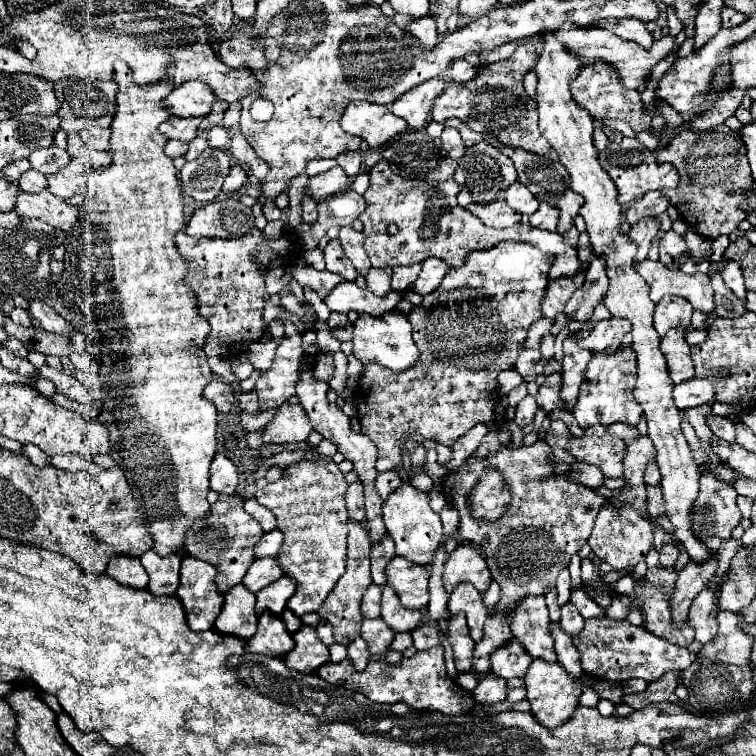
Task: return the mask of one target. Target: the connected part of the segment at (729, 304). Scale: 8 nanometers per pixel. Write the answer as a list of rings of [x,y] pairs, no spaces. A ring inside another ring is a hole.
[[[720,259],[720,263],[716,265],[716,271],[710,273],[710,281],[712,281],[712,289],[714,289],[714,299],[716,299],[716,315],[720,317],[740,317],[744,315],[746,309],[746,299],[738,299],[732,291],[728,291],[728,287],[722,283],[722,275],[720,271],[724,269],[724,265],[728,263],[728,259]]]

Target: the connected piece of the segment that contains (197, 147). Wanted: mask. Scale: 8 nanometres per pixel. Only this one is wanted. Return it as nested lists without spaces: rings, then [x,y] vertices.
[[[198,135],[198,137],[192,139],[188,145],[190,145],[190,147],[188,147],[188,153],[184,155],[184,159],[186,159],[186,161],[192,161],[192,159],[196,159],[196,157],[208,147],[208,141],[206,141],[202,135]]]

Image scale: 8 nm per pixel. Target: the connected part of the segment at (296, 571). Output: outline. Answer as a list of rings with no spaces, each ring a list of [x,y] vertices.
[[[328,457],[302,459],[282,471],[282,477],[268,483],[256,493],[260,505],[268,507],[278,521],[278,529],[284,533],[284,543],[278,553],[278,563],[282,571],[296,579],[298,587],[292,599],[288,599],[288,609],[298,617],[310,611],[318,611],[328,597],[328,591],[338,583],[346,565],[346,479]]]

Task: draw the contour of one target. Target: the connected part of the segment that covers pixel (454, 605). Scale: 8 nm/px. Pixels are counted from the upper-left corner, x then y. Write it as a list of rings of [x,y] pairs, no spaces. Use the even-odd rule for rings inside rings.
[[[460,583],[452,593],[447,603],[448,611],[454,613],[466,613],[468,627],[470,627],[470,637],[474,641],[480,641],[484,635],[484,623],[490,619],[494,613],[492,607],[484,605],[482,593],[470,583]]]

